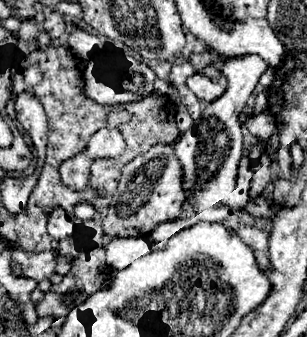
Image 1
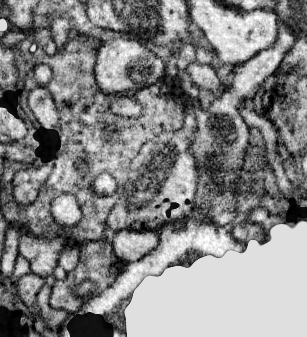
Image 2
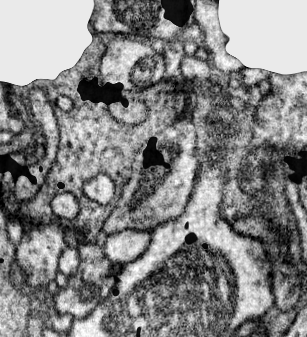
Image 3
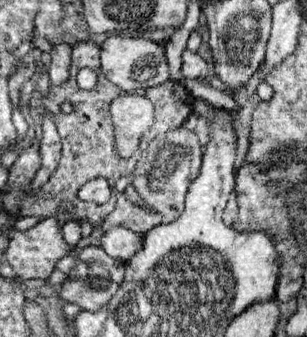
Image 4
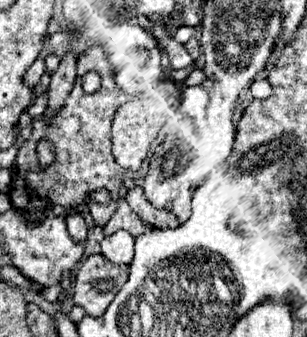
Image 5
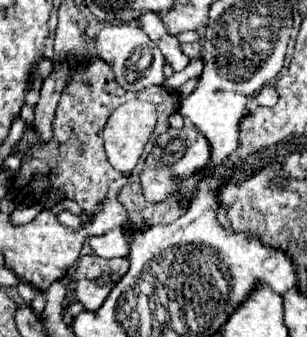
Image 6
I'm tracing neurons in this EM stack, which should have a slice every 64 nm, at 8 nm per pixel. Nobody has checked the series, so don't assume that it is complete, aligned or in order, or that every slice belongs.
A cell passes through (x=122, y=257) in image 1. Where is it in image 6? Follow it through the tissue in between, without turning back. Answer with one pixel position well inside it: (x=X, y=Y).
(x=113, y=244)

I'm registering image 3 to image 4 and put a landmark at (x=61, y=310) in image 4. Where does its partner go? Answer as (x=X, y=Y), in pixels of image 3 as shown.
(x=63, y=318)

